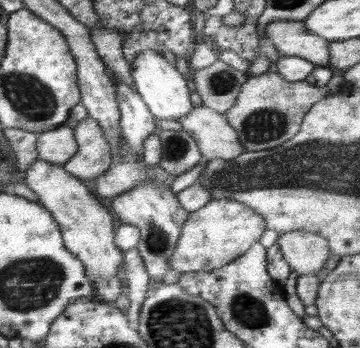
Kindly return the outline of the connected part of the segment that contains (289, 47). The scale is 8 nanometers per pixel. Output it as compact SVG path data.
M274 21L266 25L266 35L285 56L298 56L317 66L328 66L331 41L306 29L304 21Z

